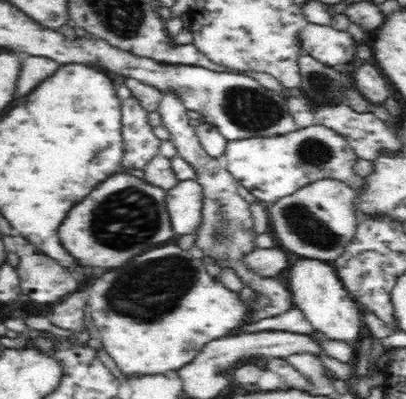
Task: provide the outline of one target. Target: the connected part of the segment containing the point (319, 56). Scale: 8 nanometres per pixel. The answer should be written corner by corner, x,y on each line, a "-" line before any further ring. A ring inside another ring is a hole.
309,23
302,33
302,47
305,55
332,69
356,60
357,47
353,38
330,26

